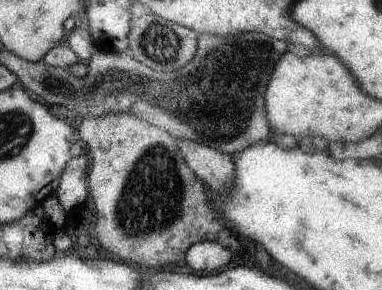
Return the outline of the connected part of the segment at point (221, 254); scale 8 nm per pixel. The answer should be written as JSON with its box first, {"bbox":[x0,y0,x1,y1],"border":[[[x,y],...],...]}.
{"bbox":[185,240,231,273],"border":[[[203,240],[195,242],[185,253],[185,263],[193,273],[211,273],[227,265],[231,253],[217,245],[215,241]]]}

